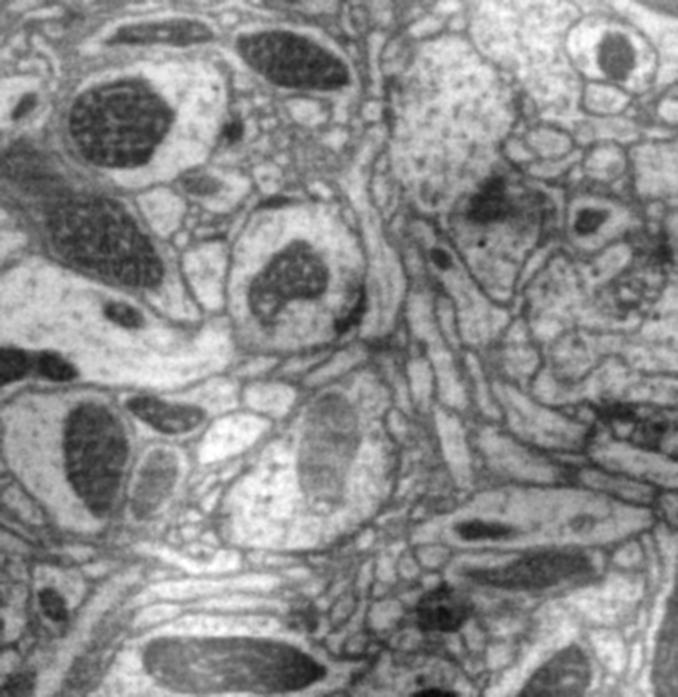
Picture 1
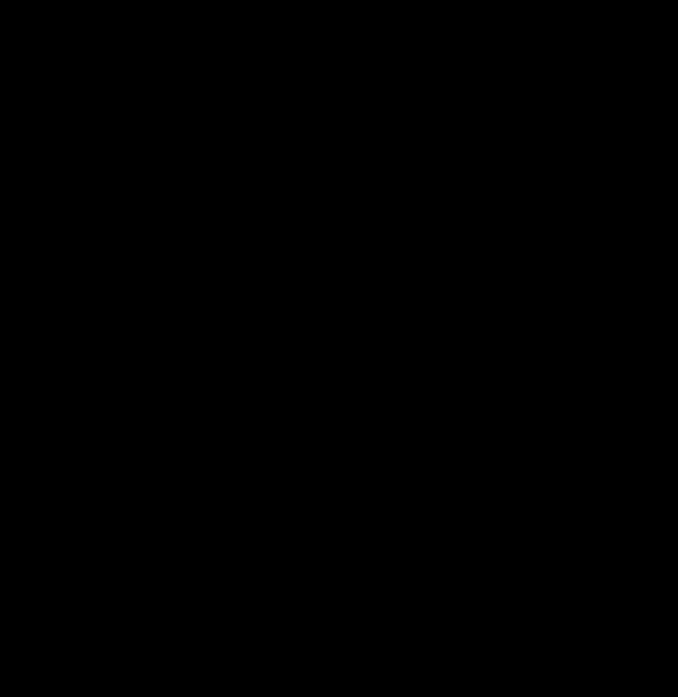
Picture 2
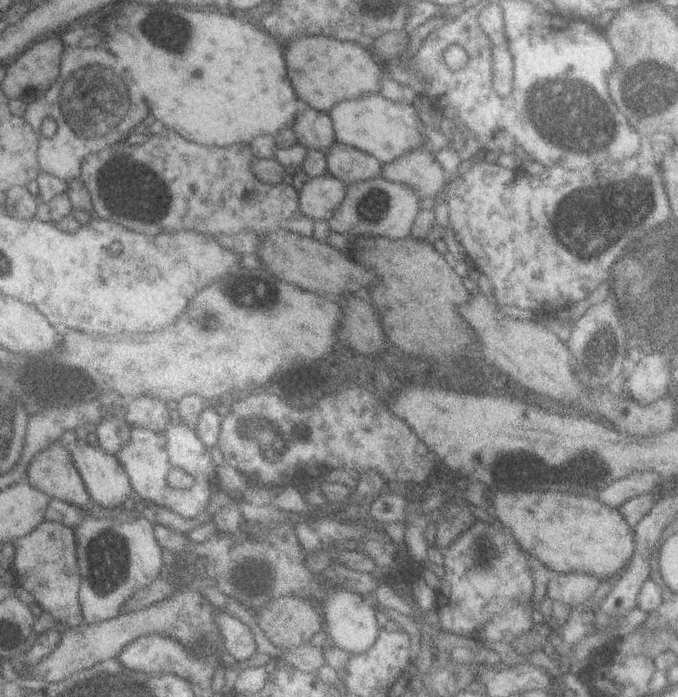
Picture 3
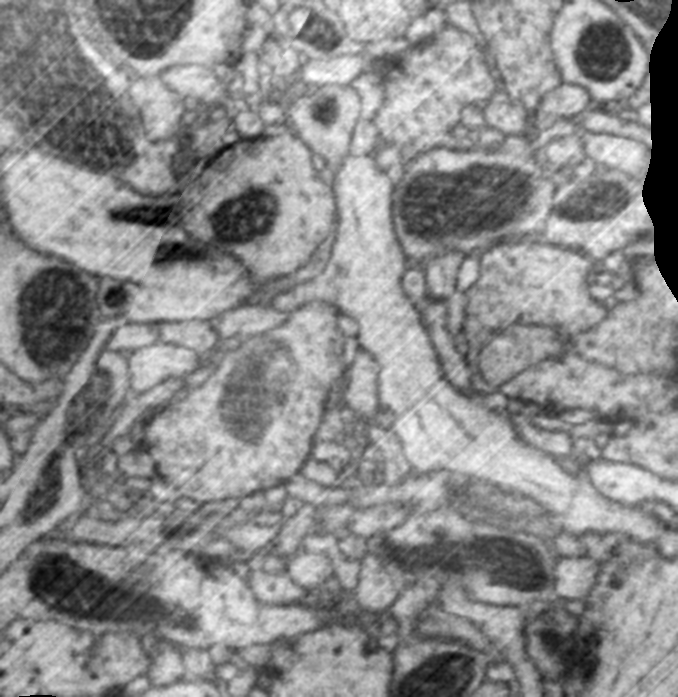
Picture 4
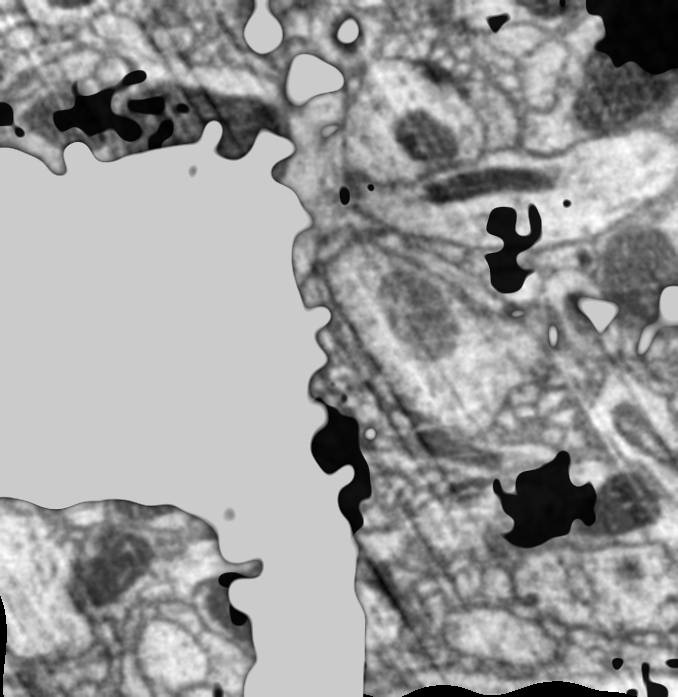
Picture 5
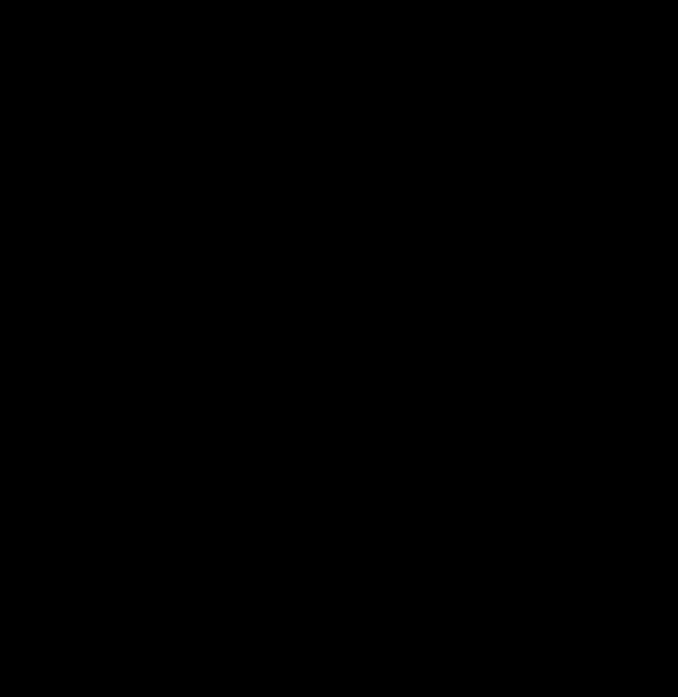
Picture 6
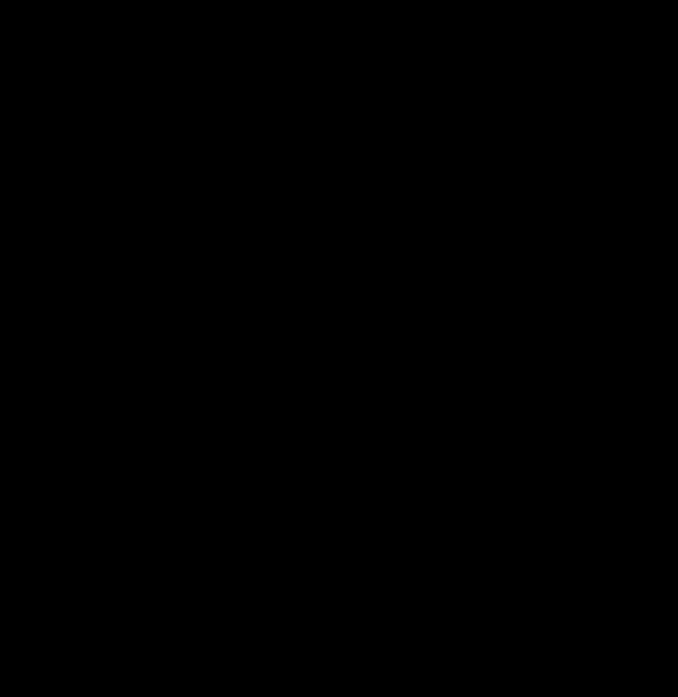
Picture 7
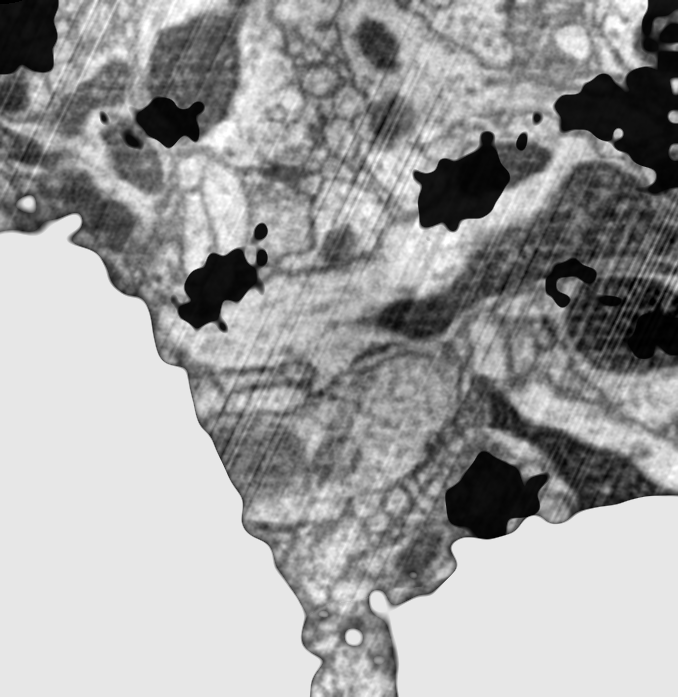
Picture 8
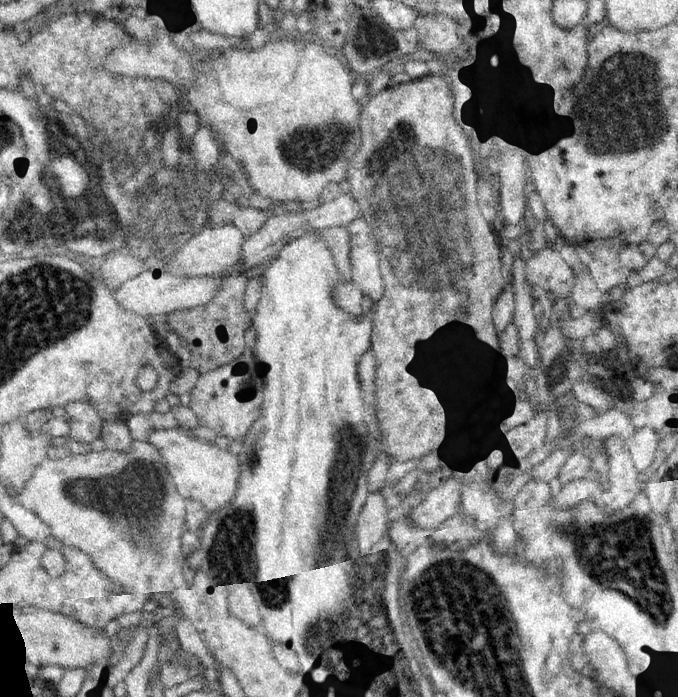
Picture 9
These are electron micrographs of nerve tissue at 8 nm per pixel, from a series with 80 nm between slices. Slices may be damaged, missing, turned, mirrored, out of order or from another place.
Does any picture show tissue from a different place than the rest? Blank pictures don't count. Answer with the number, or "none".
3

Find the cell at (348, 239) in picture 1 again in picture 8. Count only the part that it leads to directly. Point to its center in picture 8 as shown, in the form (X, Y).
(345, 219)

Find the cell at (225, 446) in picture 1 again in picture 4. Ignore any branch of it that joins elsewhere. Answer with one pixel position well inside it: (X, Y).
(147, 366)

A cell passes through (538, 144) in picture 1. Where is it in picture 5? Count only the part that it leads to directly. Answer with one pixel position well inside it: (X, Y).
(180, 38)

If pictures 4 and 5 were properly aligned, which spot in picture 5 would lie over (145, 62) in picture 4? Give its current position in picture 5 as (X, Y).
(553, 27)

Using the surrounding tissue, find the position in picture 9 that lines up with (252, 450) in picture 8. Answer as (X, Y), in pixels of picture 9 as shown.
(413, 230)

